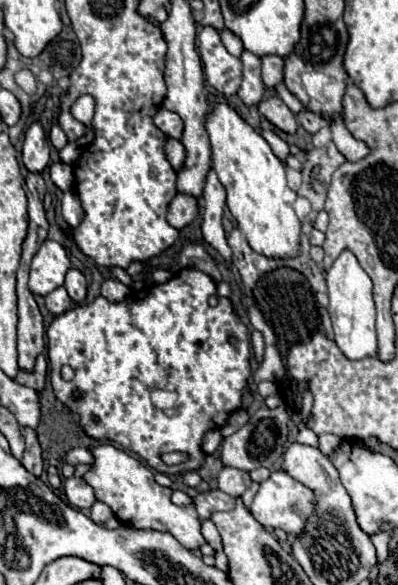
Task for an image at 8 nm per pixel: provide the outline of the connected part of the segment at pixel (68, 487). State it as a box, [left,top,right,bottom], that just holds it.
[64,476,96,508]

